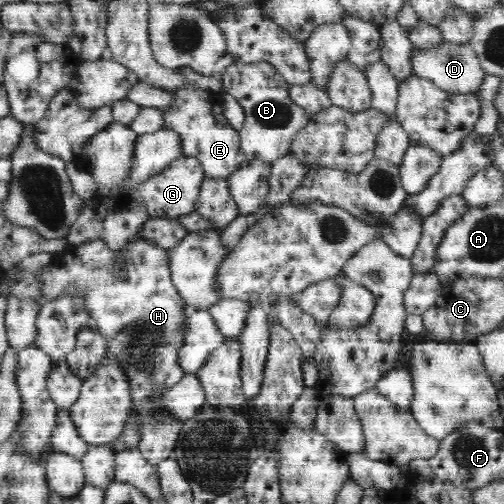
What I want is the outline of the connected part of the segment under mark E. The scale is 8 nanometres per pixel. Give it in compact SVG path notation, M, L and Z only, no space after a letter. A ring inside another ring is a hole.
M180 86L174 91L174 99L164 111L164 126L180 135L182 156L196 157L202 163L205 179L228 178L246 160L240 148L239 132L225 117L219 94L198 88Z

